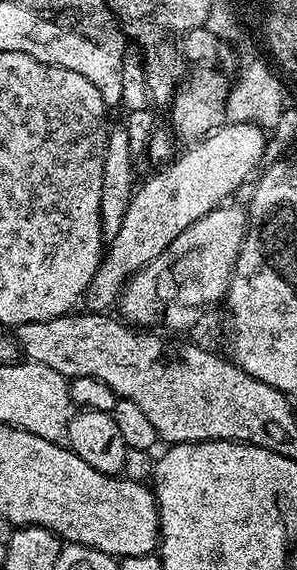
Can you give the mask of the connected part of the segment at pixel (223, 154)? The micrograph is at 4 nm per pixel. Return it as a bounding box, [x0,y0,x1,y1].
[83,121,265,312]

